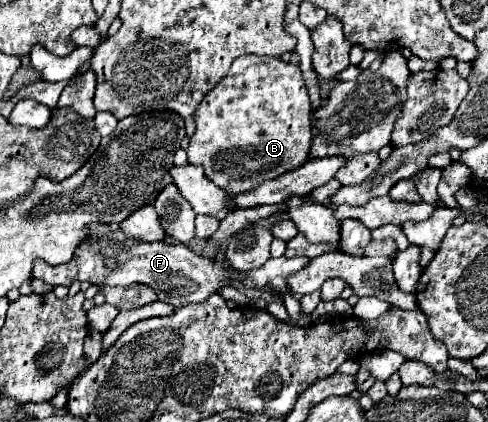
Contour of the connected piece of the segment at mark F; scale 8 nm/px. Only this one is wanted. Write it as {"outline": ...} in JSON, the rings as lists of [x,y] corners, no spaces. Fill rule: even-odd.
{"outline":[[[88,225],[88,237],[84,237],[84,241],[76,247],[74,257],[66,265],[54,267],[54,265],[48,265],[46,261],[36,259],[32,267],[32,277],[38,277],[50,285],[66,285],[66,287],[70,287],[74,281],[88,281],[94,285],[120,285],[120,287],[142,283],[154,289],[160,301],[180,307],[180,305],[204,301],[208,295],[216,293],[218,287],[222,285],[240,287],[240,281],[244,279],[254,279],[258,289],[266,285],[274,285],[280,293],[286,293],[288,291],[286,279],[292,273],[304,269],[308,261],[310,259],[306,257],[294,257],[294,259],[278,257],[278,259],[268,259],[266,265],[262,265],[260,269],[252,269],[248,273],[228,273],[220,263],[216,263],[214,259],[196,255],[186,245],[172,245],[164,241],[158,241],[158,243],[136,241],[134,237],[124,237],[118,225]],[[108,257],[116,257],[114,269],[108,269],[104,265]]]}

